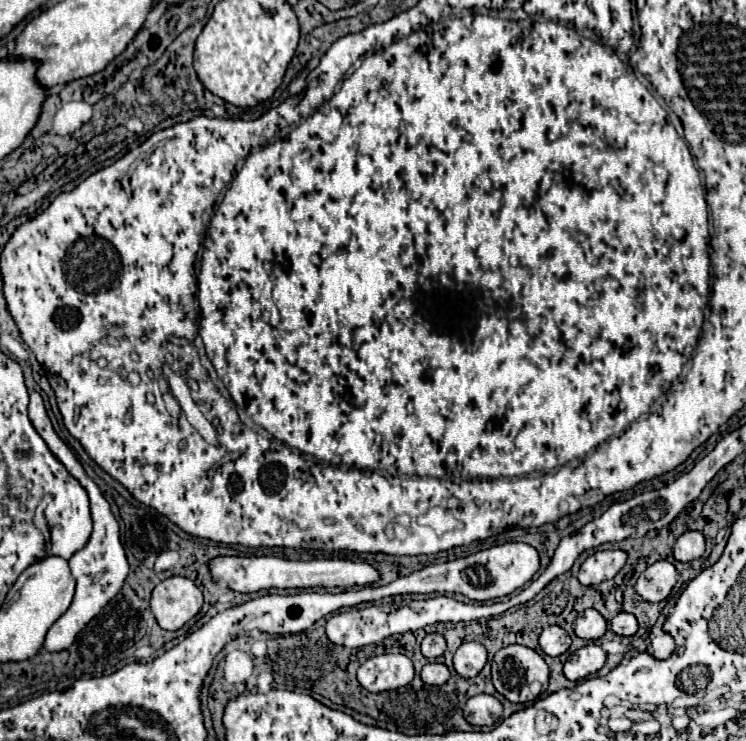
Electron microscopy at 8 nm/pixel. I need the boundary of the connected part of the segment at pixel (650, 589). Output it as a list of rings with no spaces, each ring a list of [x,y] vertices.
[[[658,560],[640,574],[634,588],[646,602],[662,602],[668,598],[674,584],[676,584],[674,564],[668,560]]]

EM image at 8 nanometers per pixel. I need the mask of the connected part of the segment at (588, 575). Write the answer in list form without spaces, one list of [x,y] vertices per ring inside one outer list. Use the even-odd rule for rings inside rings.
[[[600,550],[590,554],[580,566],[580,572],[578,572],[580,584],[594,586],[614,578],[624,568],[626,558],[628,556],[624,550]]]

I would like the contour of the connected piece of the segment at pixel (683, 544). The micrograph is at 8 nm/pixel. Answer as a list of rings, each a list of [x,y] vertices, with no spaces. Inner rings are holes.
[[[698,530],[684,532],[674,544],[674,558],[678,562],[692,562],[704,554],[704,536]]]

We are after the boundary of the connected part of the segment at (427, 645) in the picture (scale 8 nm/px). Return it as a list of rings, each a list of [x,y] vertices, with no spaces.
[[[432,632],[432,634],[424,636],[424,640],[422,640],[422,654],[428,660],[436,660],[444,652],[446,652],[446,640],[444,640],[444,636],[440,632]]]

